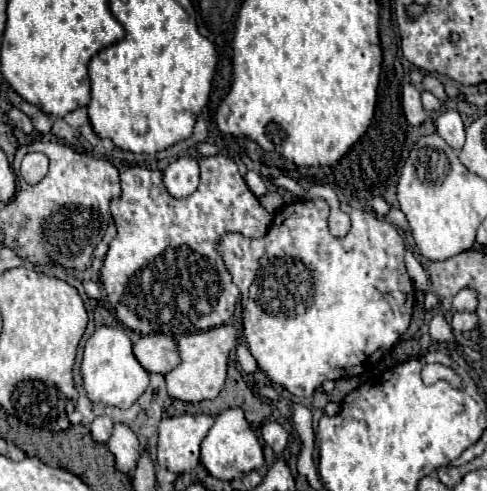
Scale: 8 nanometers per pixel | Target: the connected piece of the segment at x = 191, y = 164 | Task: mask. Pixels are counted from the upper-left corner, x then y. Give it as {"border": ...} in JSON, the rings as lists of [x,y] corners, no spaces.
{"border":[[[179,158],[163,172],[163,186],[173,198],[187,198],[199,186],[199,166],[195,158]]]}

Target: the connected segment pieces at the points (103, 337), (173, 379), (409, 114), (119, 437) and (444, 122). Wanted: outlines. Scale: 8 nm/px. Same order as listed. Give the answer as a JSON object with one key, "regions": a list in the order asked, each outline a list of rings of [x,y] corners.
{"regions":[[[[99,326],[87,338],[83,360],[81,360],[81,374],[83,374],[83,386],[91,402],[117,406],[123,410],[131,408],[149,386],[149,374],[137,362],[133,354],[133,342],[125,334],[125,330],[117,326]]],[[[225,324],[213,330],[189,334],[189,336],[185,334],[179,338],[177,344],[181,350],[181,364],[165,376],[169,396],[183,402],[201,402],[207,398],[217,398],[227,378],[229,354],[231,350],[237,348],[237,328],[233,324]]],[[[409,82],[403,84],[403,112],[411,126],[419,126],[427,118],[427,112],[421,104],[421,92]]],[[[117,422],[113,426],[113,434],[107,442],[107,448],[115,456],[115,464],[121,472],[131,472],[137,466],[139,454],[143,450],[137,434],[123,422]]],[[[445,110],[437,116],[435,120],[435,128],[437,134],[453,148],[453,150],[461,150],[465,144],[465,126],[463,120],[459,116],[457,110]]]]}

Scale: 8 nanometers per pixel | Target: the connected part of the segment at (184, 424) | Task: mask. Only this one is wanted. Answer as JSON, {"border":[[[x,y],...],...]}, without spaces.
{"border":[[[181,414],[163,418],[159,422],[159,466],[175,474],[191,472],[199,464],[201,440],[213,422],[213,416],[207,414]]]}

